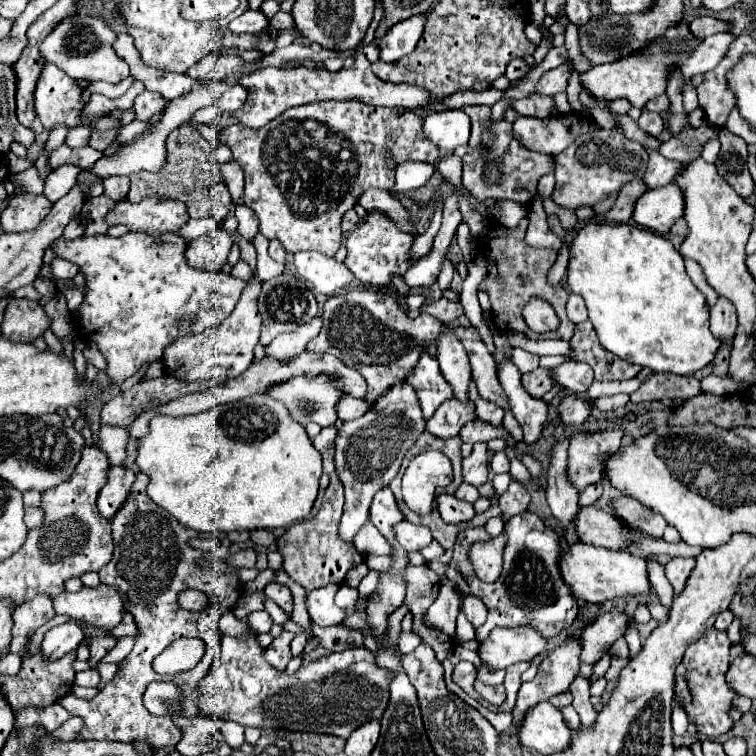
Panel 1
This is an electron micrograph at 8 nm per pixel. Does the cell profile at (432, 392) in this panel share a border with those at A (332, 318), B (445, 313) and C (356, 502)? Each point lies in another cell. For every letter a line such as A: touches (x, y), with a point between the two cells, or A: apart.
A: touches (416, 364)
B: apart
C: touches (417, 399)

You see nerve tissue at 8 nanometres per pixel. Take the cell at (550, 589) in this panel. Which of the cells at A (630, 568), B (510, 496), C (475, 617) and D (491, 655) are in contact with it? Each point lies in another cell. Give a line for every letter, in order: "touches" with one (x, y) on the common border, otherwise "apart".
A: touches (561, 575)
B: touches (516, 515)
C: touches (487, 611)
D: touches (508, 626)

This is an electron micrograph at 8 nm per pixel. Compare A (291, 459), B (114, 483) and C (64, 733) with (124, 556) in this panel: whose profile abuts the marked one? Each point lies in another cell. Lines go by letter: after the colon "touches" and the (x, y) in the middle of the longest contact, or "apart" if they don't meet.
A: touches (163, 507)
B: touches (127, 499)
C: touches (82, 724)

